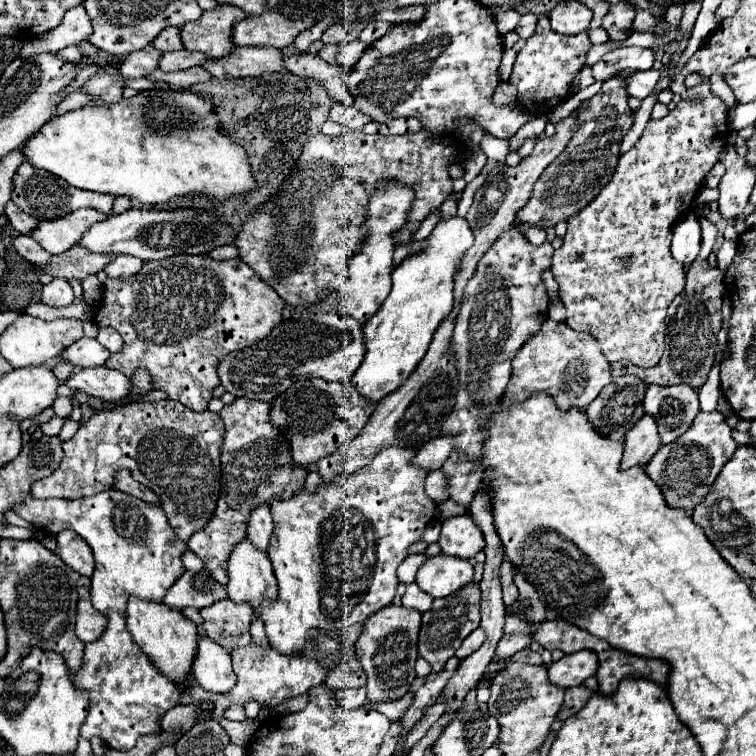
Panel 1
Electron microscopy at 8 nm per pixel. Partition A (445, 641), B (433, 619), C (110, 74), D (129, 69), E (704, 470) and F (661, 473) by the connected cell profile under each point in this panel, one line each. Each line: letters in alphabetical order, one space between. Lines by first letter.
A B
C
D
E F

